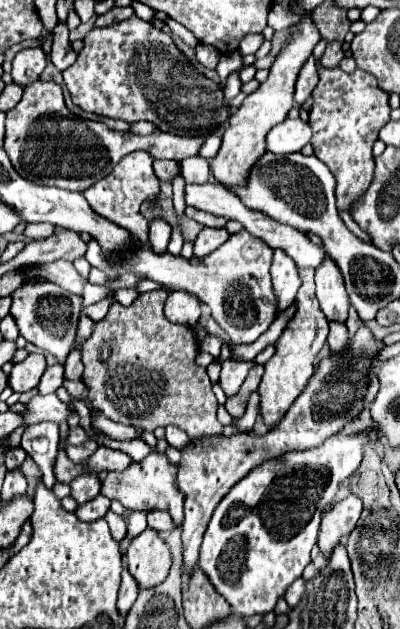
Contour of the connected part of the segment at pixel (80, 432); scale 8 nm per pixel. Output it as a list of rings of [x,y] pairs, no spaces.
[[[74,427],[74,429],[70,429],[68,439],[66,439],[66,441],[60,441],[60,447],[84,443],[84,441],[88,441],[88,437],[90,437],[90,435],[88,435],[88,431],[86,431],[86,429],[82,429],[82,427]]]

